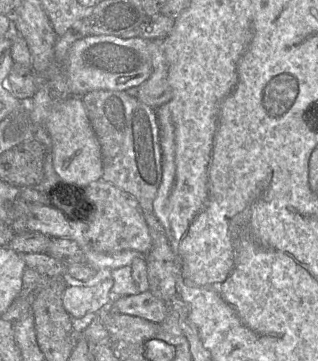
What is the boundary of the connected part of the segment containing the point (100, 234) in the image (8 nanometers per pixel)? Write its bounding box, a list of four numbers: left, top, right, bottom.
[65,179,152,255]

